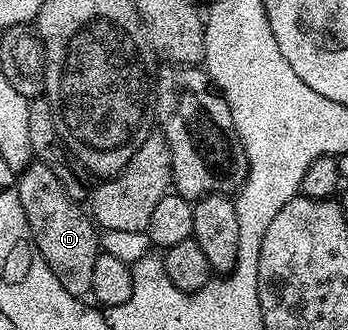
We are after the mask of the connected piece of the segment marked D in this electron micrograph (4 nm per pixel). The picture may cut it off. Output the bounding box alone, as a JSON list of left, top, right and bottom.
[16,163,100,298]

